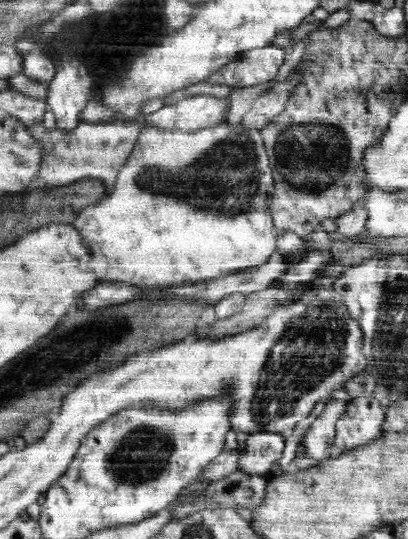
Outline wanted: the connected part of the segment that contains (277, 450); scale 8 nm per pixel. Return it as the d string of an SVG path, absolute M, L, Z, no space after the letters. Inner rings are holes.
M257 431L248 434L244 449L239 450L238 471L244 471L247 475L269 476L269 469L281 458L284 447L281 433Z

